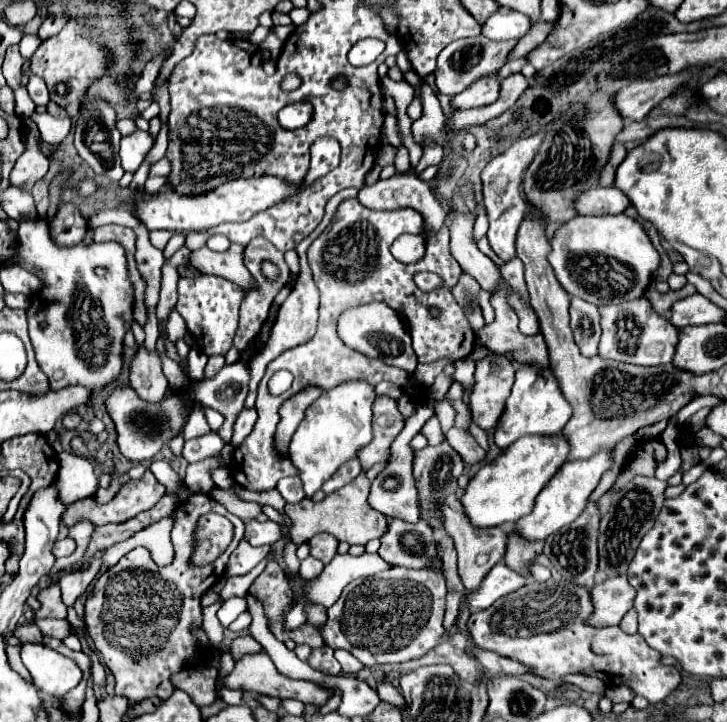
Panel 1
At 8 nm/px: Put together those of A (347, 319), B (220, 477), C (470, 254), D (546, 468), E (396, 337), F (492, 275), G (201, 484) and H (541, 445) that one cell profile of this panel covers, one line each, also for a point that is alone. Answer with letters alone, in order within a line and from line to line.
A E
B
C F
D H
G

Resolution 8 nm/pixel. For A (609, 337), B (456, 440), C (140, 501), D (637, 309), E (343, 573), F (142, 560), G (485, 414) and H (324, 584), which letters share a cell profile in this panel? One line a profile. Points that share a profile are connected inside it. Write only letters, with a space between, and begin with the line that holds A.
A D
B
C
E H
F
G

